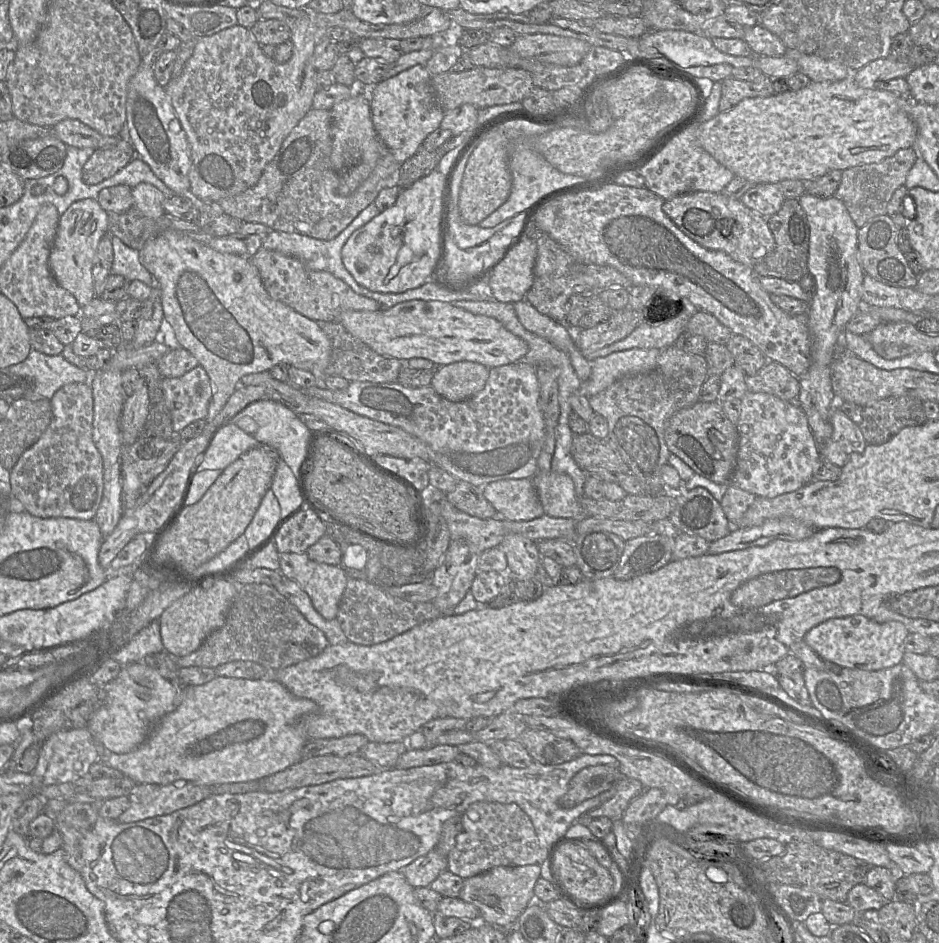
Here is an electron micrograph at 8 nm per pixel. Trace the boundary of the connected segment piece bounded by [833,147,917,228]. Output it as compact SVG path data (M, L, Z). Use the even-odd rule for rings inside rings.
M914 149L898 150L893 156L879 163L862 164L843 170L841 182L833 197L843 202L858 228L870 219L887 214L887 205L893 193L904 186L909 170L914 165L917 154Z

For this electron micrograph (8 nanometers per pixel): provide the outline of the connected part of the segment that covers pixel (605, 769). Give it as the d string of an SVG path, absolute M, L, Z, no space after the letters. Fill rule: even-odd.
M588 766L577 772L568 784L567 792L559 798L558 805L571 809L583 801L608 791L622 777L619 766Z

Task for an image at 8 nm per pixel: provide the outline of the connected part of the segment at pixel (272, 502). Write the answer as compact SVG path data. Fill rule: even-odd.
M269 489L244 531L251 551L257 549L270 537L276 525L280 523L280 513L278 500Z

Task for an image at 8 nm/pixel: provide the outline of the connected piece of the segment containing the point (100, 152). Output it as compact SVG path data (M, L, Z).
M121 139L109 149L95 149L82 169L82 180L87 185L98 184L125 167L136 151L130 139Z

